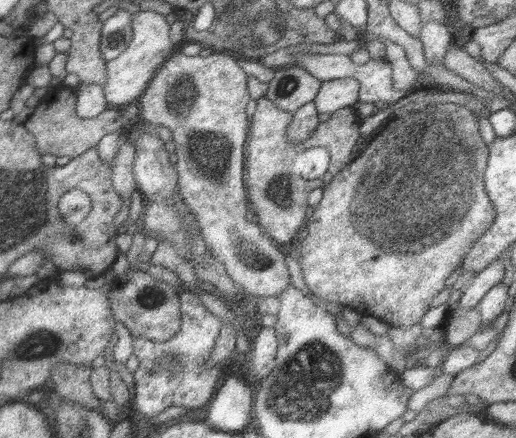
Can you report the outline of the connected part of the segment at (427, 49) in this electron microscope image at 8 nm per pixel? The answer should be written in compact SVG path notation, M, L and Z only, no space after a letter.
M429 20L429 22L423 22L421 32L419 32L419 40L423 42L425 58L435 60L437 66L439 66L443 56L445 56L445 50L457 38L455 38L455 34L449 26L445 26L441 22L435 22L435 20Z

